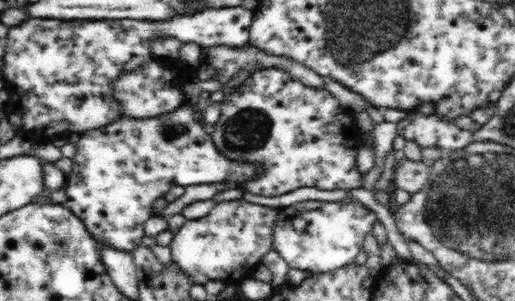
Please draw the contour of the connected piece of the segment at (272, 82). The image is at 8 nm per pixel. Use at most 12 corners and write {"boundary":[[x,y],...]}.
{"boundary":[[277,68],[222,102],[211,136],[256,162],[242,183],[190,185],[159,215],[238,188],[356,189],[353,112]]}

